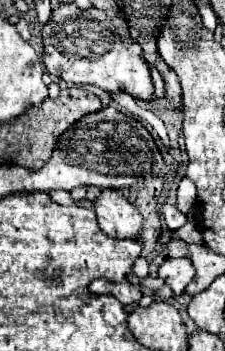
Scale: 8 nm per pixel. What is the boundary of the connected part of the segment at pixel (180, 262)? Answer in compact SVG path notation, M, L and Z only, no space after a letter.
M188 257L184 259L168 259L160 265L158 275L164 279L164 283L174 291L174 295L184 293L186 285L194 277L194 265Z

